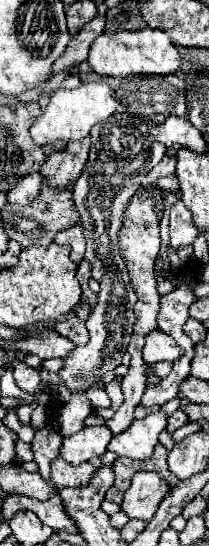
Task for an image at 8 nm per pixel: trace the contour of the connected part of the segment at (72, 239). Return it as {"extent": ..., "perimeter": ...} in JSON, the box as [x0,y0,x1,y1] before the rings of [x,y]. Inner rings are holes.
{"extent":[54,225,86,263],"perimeter":[[[74,225],[70,229],[64,229],[60,231],[56,237],[54,237],[56,243],[60,245],[70,245],[72,251],[70,251],[70,259],[74,263],[80,263],[82,257],[84,257],[84,249],[86,249],[86,241],[84,241],[84,235],[82,235],[82,225]]]}

